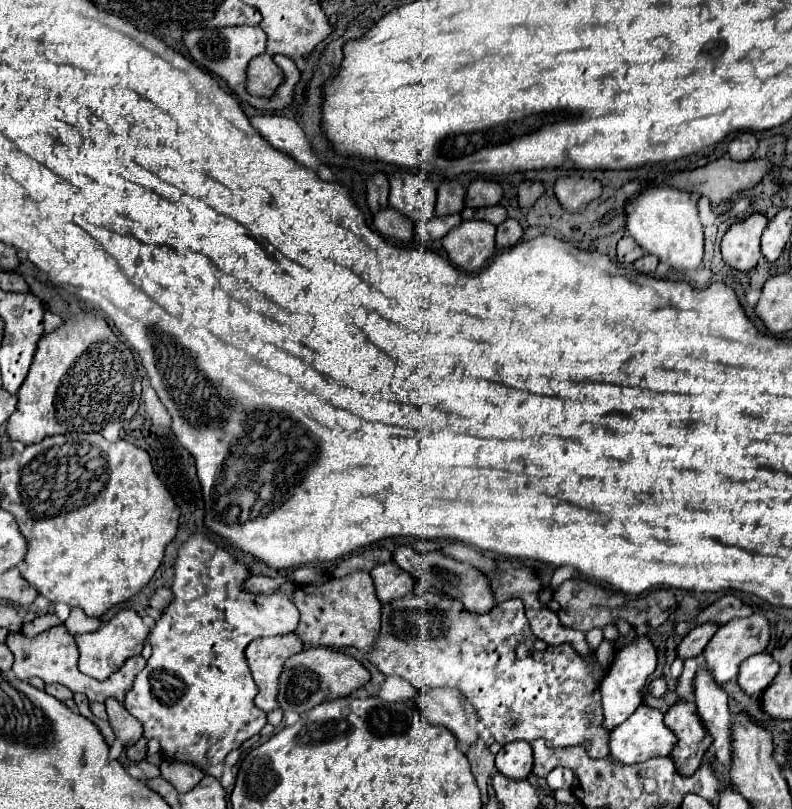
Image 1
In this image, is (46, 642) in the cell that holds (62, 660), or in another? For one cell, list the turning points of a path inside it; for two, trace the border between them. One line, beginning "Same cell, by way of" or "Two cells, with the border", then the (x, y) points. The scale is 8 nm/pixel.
Same cell, by way of (54, 652)

